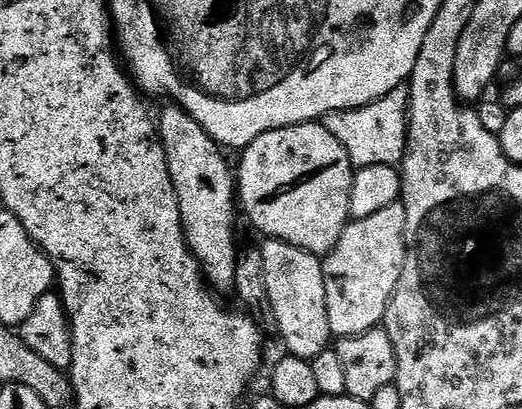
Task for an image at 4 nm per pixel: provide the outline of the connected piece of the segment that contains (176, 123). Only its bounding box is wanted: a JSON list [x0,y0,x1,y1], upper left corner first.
[158,103,238,290]

